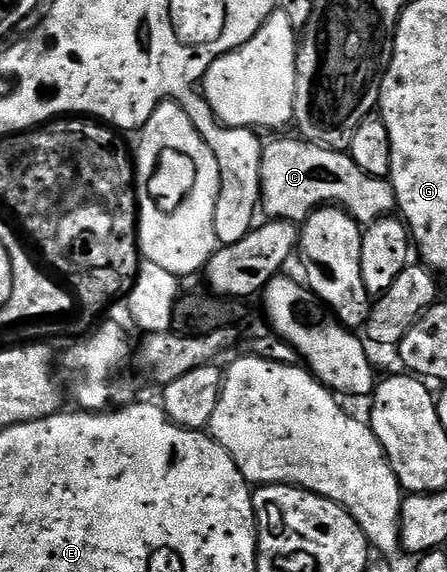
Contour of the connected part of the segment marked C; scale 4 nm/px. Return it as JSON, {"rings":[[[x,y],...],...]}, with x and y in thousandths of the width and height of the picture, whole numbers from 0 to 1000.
{"rings":[[[662,236],[588,255],[584,341],[588,371],[593,365],[602,381],[655,390],[676,390],[705,365],[747,358],[821,397],[886,365],[875,315],[819,306],[776,266],[705,253]]]}

